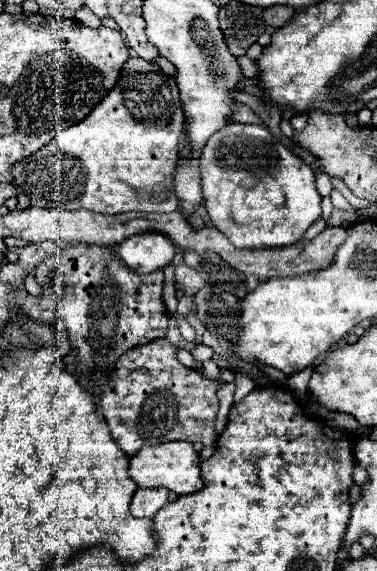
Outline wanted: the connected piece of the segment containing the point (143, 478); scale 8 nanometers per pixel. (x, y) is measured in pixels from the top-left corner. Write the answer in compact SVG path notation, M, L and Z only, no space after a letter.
M174 442L174 444L160 444L154 448L142 448L142 452L138 452L138 456L132 458L128 472L140 488L166 486L178 496L184 496L184 494L194 494L204 488L204 480L200 478L200 466L198 466L200 462L202 460L198 452L192 448L192 444Z

